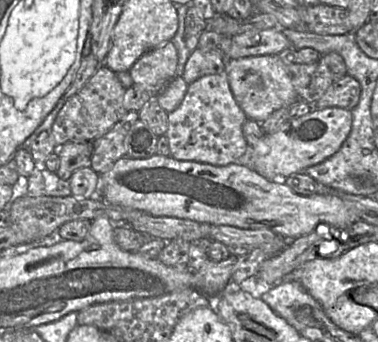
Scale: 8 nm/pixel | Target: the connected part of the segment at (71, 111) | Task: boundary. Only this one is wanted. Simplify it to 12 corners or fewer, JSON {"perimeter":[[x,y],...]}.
{"perimeter":[[101,64],[58,112],[56,148],[92,142],[127,112],[117,74]]}

